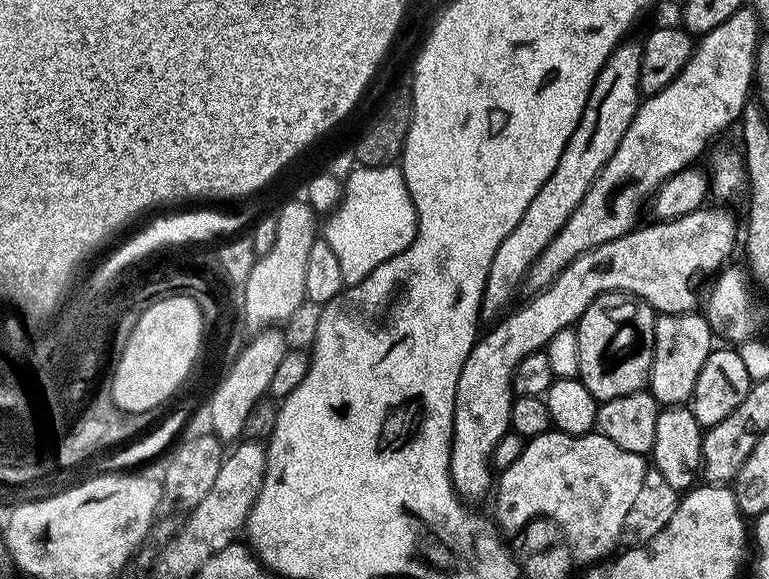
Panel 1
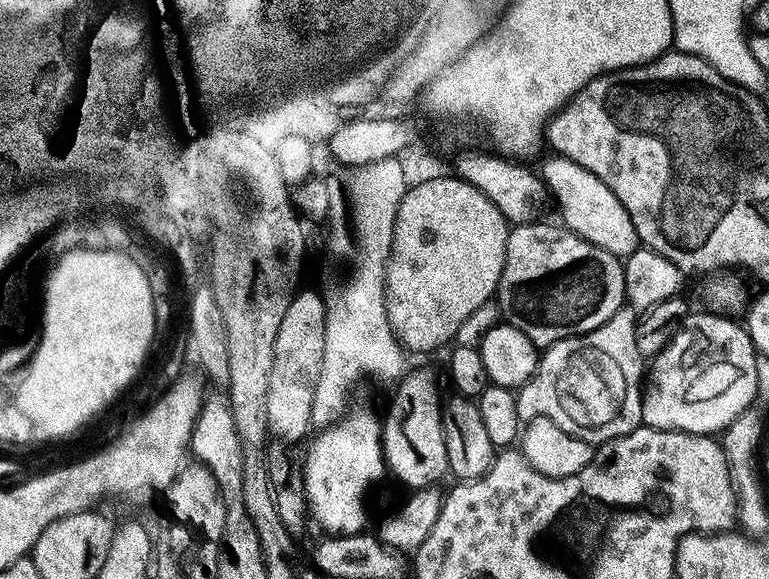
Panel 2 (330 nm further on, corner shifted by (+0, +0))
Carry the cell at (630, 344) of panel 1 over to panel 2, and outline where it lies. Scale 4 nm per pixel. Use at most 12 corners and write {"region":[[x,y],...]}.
{"region":[[517,224],[494,296],[543,350],[626,301],[619,259]]}

